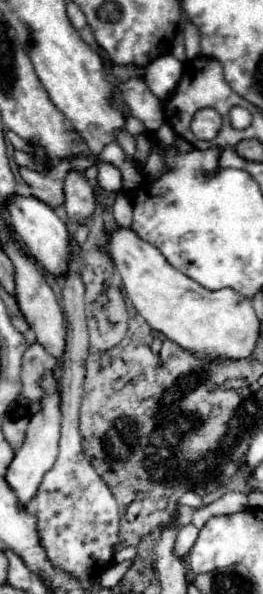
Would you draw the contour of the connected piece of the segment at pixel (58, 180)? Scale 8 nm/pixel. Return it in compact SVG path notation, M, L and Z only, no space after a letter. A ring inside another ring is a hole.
M74 158L56 162L46 172L34 172L28 168L20 168L22 178L32 188L32 194L52 208L60 208L64 204L64 178L70 170L84 170L90 158Z

